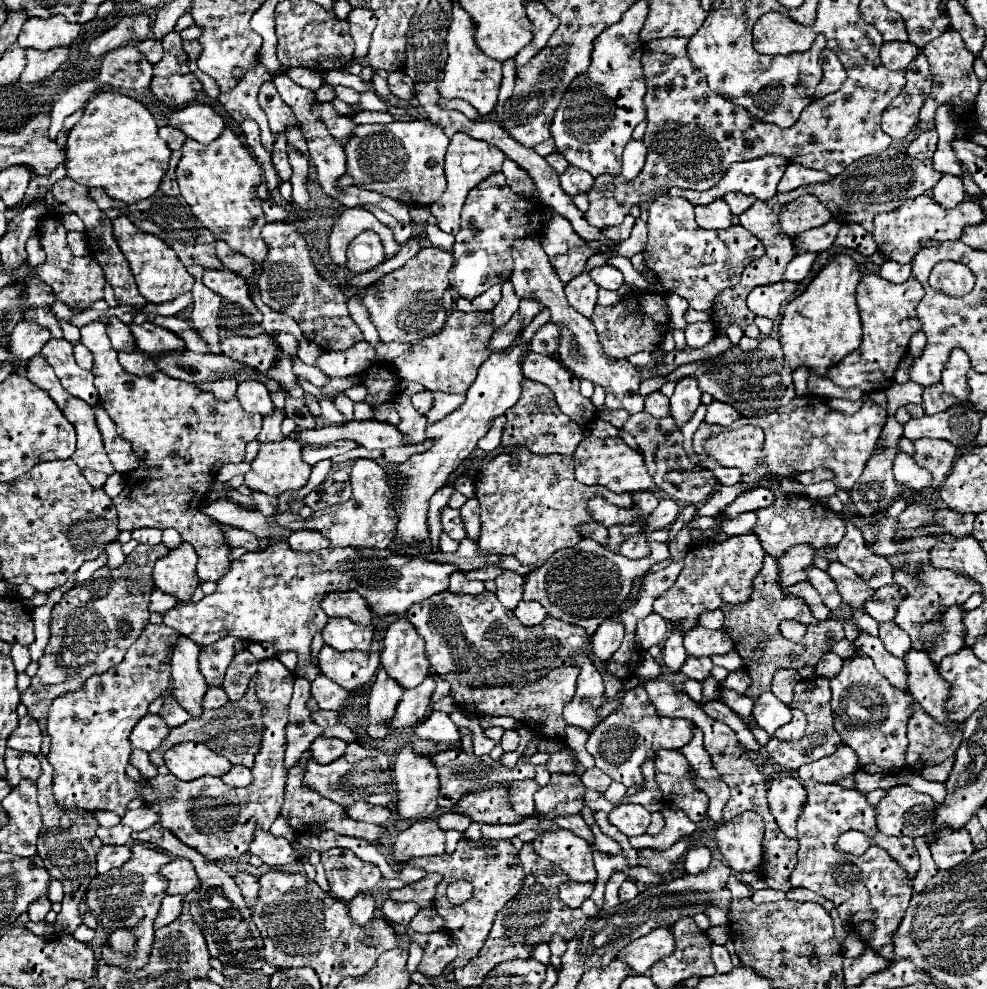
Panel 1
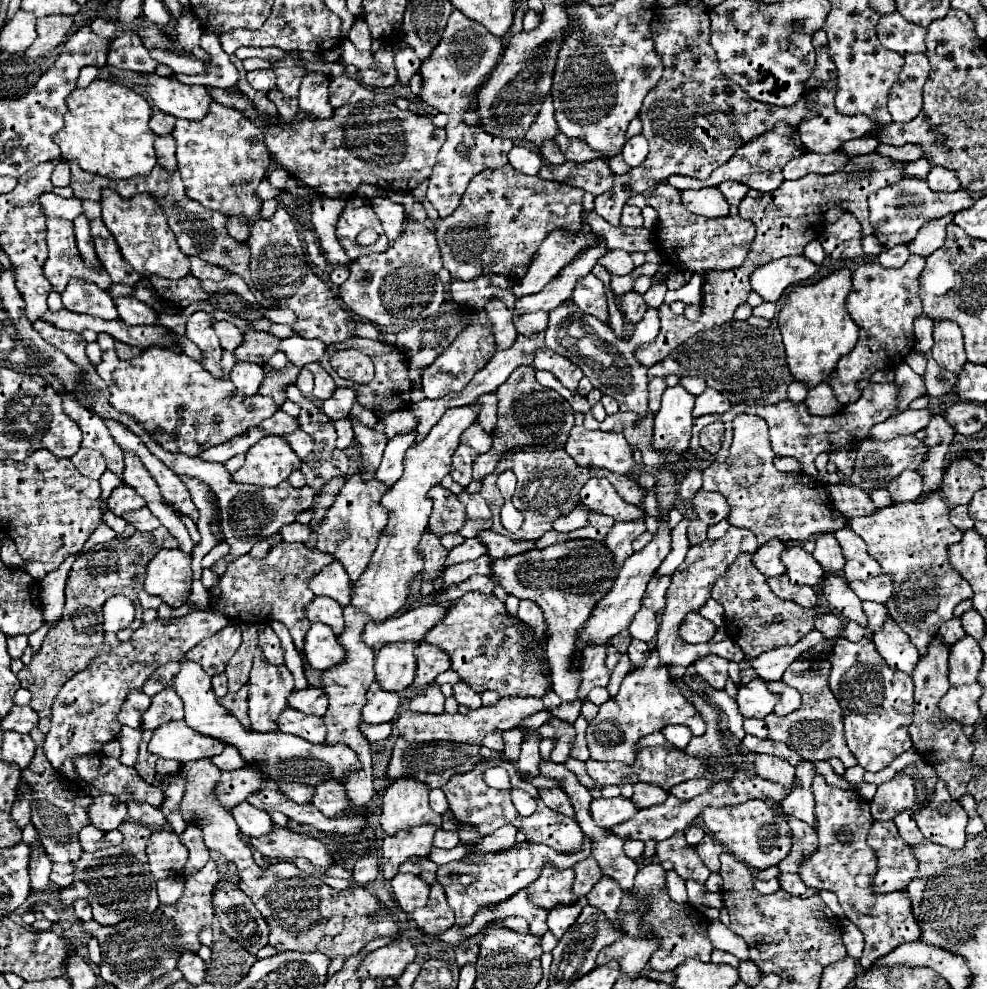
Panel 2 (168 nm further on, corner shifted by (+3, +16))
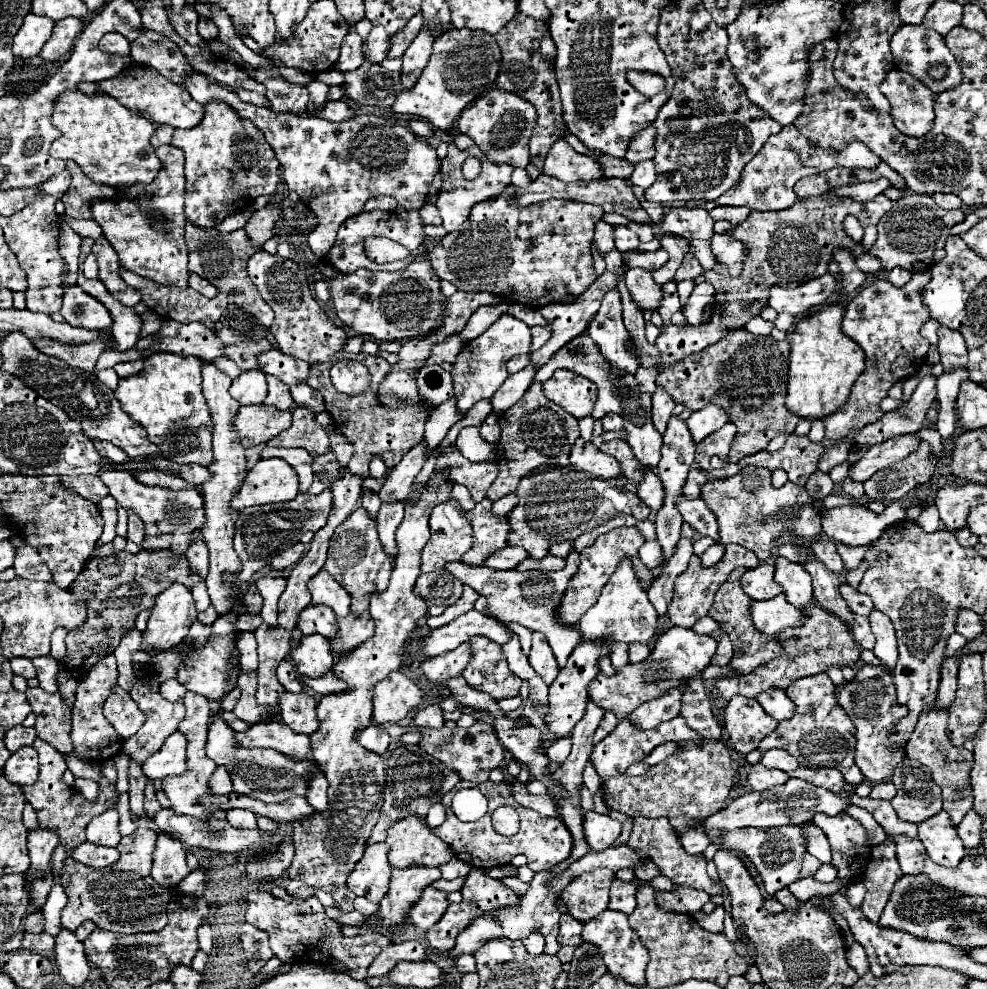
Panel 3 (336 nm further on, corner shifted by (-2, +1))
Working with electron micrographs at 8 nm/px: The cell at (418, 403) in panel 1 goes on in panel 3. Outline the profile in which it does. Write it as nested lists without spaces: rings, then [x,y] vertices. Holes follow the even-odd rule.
[[[503,313],[485,333],[475,337],[473,341],[465,343],[463,351],[457,353],[457,359],[451,367],[451,377],[453,377],[453,389],[455,389],[455,401],[459,411],[469,411],[477,401],[489,399],[501,383],[507,379],[507,367],[505,363],[521,353],[529,353],[531,349],[531,333],[529,327],[515,319],[509,313]]]

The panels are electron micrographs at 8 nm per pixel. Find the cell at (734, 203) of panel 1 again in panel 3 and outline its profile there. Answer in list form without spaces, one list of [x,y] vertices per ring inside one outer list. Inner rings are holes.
[[[715,207],[715,209],[711,209],[709,213],[711,213],[711,217],[713,217],[715,221],[727,219],[729,223],[737,225],[737,223],[741,223],[741,221],[751,213],[751,209],[747,209],[747,207]]]

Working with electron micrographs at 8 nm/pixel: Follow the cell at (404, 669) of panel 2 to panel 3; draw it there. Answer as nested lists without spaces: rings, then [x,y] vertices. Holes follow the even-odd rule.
[[[393,671],[391,675],[387,675],[387,679],[375,685],[373,693],[373,719],[377,723],[397,723],[425,697],[425,693],[401,671]]]

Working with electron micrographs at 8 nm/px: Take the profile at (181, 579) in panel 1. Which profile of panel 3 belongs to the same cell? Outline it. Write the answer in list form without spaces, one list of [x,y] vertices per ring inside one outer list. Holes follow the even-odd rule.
[[[171,583],[165,591],[155,597],[155,607],[151,611],[143,651],[155,647],[157,651],[167,651],[183,641],[189,625],[197,619],[195,601],[191,589],[181,583]]]

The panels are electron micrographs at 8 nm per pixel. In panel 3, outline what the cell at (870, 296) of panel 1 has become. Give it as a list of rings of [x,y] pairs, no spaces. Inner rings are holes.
[[[929,271],[913,273],[911,281],[903,287],[895,287],[885,279],[877,279],[865,289],[861,289],[849,301],[841,329],[847,331],[847,335],[855,339],[859,347],[865,351],[865,371],[855,381],[847,403],[839,407],[831,417],[823,419],[825,421],[823,445],[829,451],[819,459],[819,471],[829,473],[835,465],[847,461],[851,443],[839,443],[833,447],[831,441],[845,439],[853,429],[861,429],[867,423],[877,421],[883,415],[883,411],[879,409],[879,403],[883,397],[887,397],[887,391],[897,381],[903,381],[905,377],[915,375],[919,367],[925,363],[929,343],[919,335],[919,329],[929,321],[929,311],[923,305],[923,287],[929,283],[929,277],[931,277]]]

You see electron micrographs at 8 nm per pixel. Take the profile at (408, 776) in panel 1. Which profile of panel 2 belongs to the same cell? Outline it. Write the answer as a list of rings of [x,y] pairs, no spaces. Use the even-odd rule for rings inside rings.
[[[396,780],[382,798],[380,826],[388,836],[422,824],[442,826],[442,816],[428,806],[428,790],[416,780]]]

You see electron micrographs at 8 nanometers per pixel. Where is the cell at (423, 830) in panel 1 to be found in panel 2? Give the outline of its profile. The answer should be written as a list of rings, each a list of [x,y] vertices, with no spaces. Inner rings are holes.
[[[418,826],[402,836],[386,836],[382,840],[382,874],[384,880],[392,880],[398,874],[400,864],[410,858],[428,858],[432,848],[432,838],[438,828]]]

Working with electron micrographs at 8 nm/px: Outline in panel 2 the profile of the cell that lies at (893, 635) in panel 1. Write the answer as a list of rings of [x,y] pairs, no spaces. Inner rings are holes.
[[[862,602],[862,608],[864,608],[864,614],[868,616],[868,628],[872,632],[882,630],[882,620],[886,620],[886,616],[888,616],[886,606],[876,604],[876,602]]]

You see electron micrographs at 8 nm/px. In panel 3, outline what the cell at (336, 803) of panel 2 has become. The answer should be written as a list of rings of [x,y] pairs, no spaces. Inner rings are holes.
[[[315,775],[309,783],[309,793],[307,793],[307,801],[315,807],[315,811],[325,811],[327,809],[327,779],[325,775]]]

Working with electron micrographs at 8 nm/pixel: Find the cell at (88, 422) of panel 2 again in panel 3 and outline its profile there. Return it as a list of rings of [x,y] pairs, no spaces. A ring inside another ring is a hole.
[[[103,457],[103,467],[101,467],[99,477],[109,487],[109,493],[117,499],[117,503],[127,511],[135,511],[141,517],[141,521],[145,523],[147,539],[143,541],[141,547],[147,551],[171,549],[173,553],[181,555],[187,551],[187,547],[191,543],[191,533],[195,529],[201,529],[205,523],[203,497],[195,489],[171,491],[171,489],[161,489],[161,487],[147,487],[147,485],[139,483],[129,471],[113,469],[109,465],[107,457]]]

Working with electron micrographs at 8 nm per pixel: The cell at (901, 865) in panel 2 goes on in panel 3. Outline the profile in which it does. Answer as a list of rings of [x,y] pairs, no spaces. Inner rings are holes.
[[[887,839],[885,843],[875,845],[871,849],[871,859],[867,863],[867,871],[863,877],[867,893],[861,903],[861,909],[869,921],[873,921],[873,923],[879,921],[879,915],[883,913],[883,907],[887,905],[887,901],[891,897],[893,885],[901,877],[903,877],[903,873],[895,859],[895,843],[891,843],[891,839]]]

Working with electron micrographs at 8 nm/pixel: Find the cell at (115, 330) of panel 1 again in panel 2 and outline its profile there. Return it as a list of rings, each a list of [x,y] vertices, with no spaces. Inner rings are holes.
[[[70,280],[66,286],[66,292],[62,292],[62,302],[64,302],[64,308],[72,312],[100,316],[106,320],[118,318],[118,312],[114,308],[110,294],[88,280]]]

